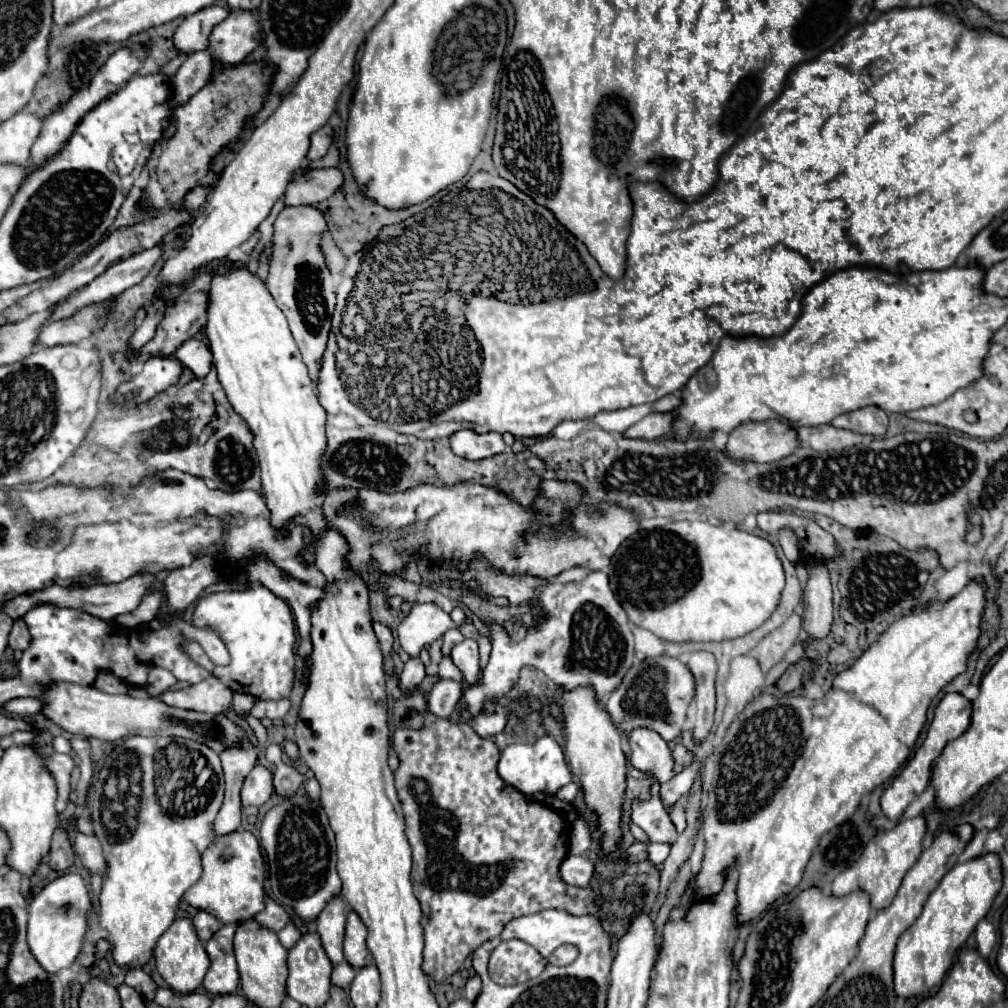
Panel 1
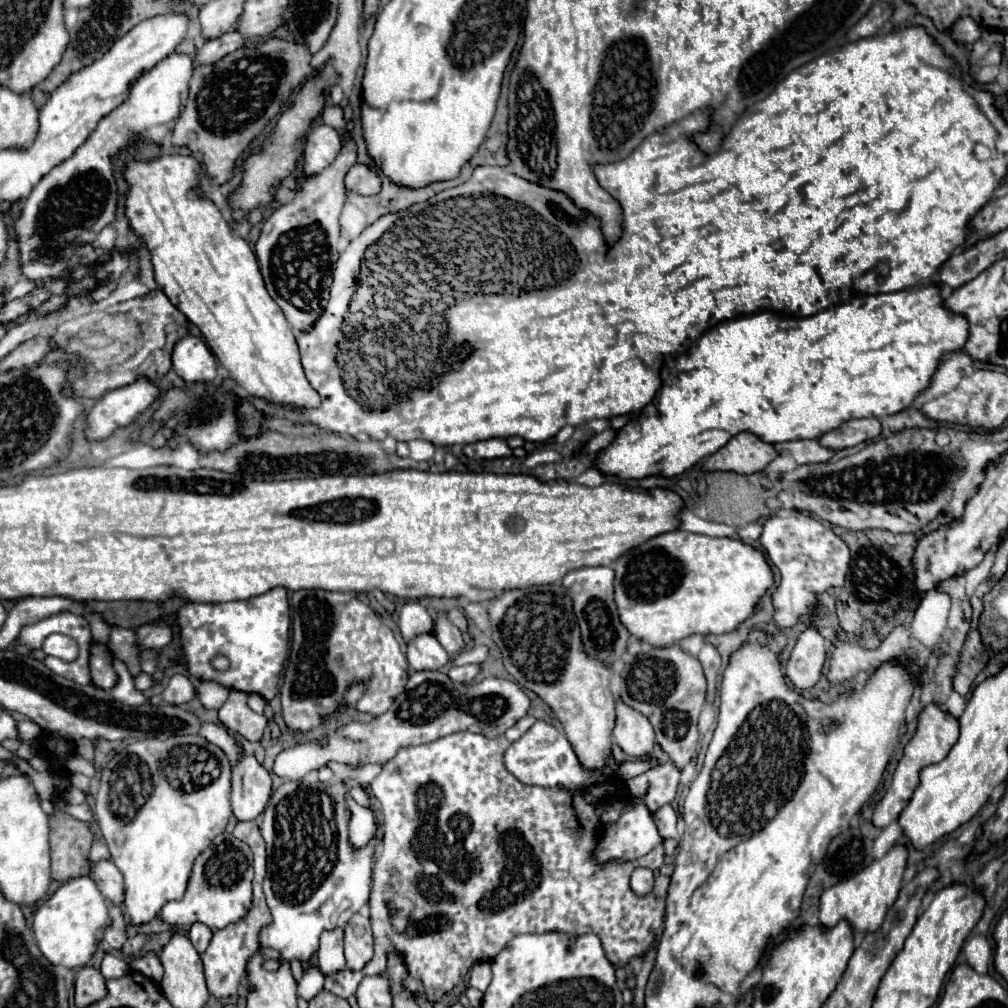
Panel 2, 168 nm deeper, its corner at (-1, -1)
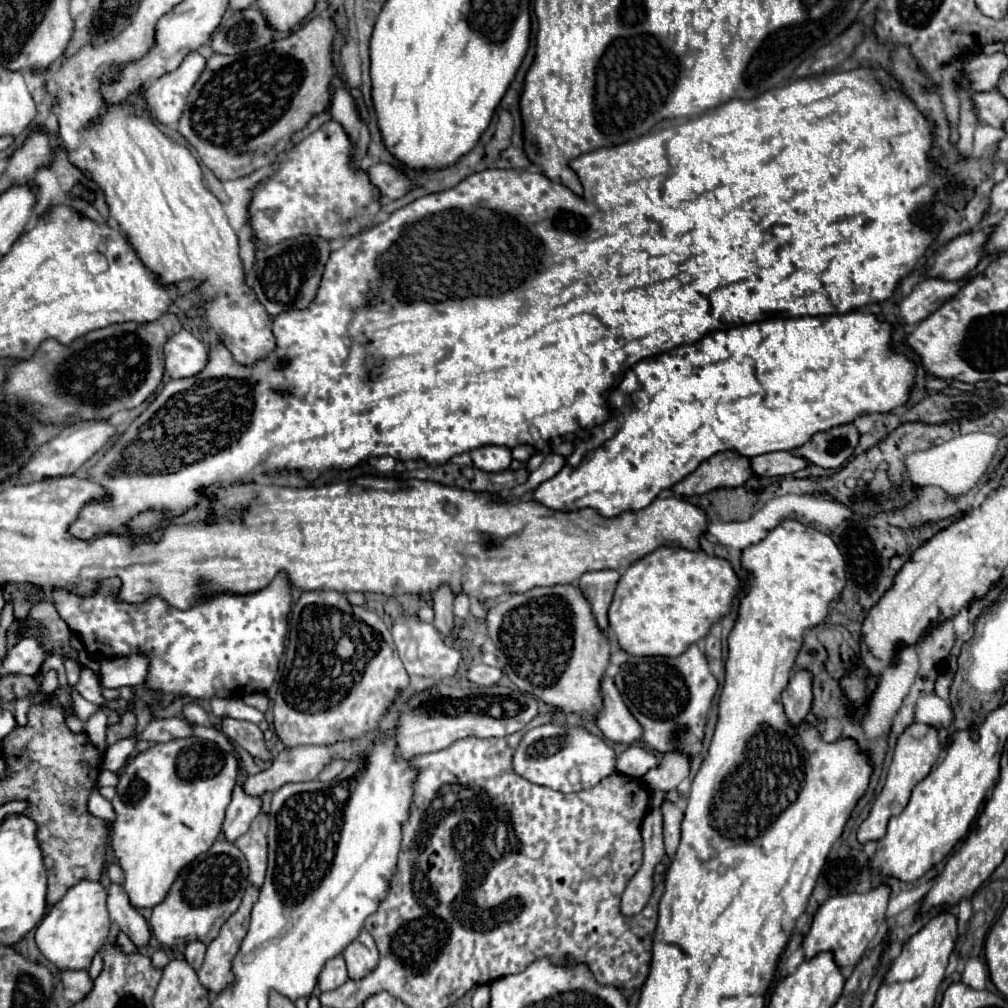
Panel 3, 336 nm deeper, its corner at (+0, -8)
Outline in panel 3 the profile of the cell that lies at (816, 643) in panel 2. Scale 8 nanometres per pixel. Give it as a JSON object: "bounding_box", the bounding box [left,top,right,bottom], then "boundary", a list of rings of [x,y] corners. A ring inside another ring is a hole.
{"bounding_box":[782,671,812,725],"boundary":[[[798,671],[790,677],[788,687],[782,691],[782,705],[792,725],[802,725],[812,705],[812,679],[808,671]]]}

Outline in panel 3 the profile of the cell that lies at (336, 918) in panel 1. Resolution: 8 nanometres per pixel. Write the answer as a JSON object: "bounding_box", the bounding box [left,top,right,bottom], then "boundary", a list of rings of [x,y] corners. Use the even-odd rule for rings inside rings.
{"bounding_box":[318,955,348,991],"boundary":[[[338,955],[334,959],[330,959],[324,967],[324,971],[320,973],[318,979],[318,991],[332,991],[338,989],[342,983],[348,981],[348,973],[346,973],[346,963],[344,957]]]}

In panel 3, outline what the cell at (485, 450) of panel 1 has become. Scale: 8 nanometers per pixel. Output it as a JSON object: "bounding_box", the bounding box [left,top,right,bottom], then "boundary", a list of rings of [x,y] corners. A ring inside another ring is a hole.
{"bounding_box":[470,445,512,473],"boundary":[[[496,445],[480,447],[480,449],[472,451],[470,455],[472,455],[474,465],[482,471],[488,471],[488,473],[506,471],[512,461],[512,451],[508,447],[496,447]]]}

